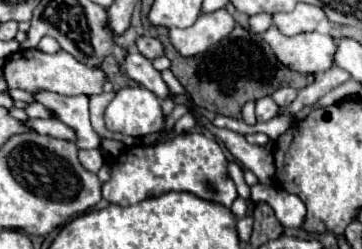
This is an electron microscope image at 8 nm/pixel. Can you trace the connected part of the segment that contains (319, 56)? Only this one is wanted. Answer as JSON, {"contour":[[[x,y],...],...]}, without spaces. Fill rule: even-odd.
{"contour":[[[271,25],[261,37],[275,51],[277,59],[293,71],[323,73],[333,65],[335,39],[331,35],[313,31],[285,37],[275,25]]]}

